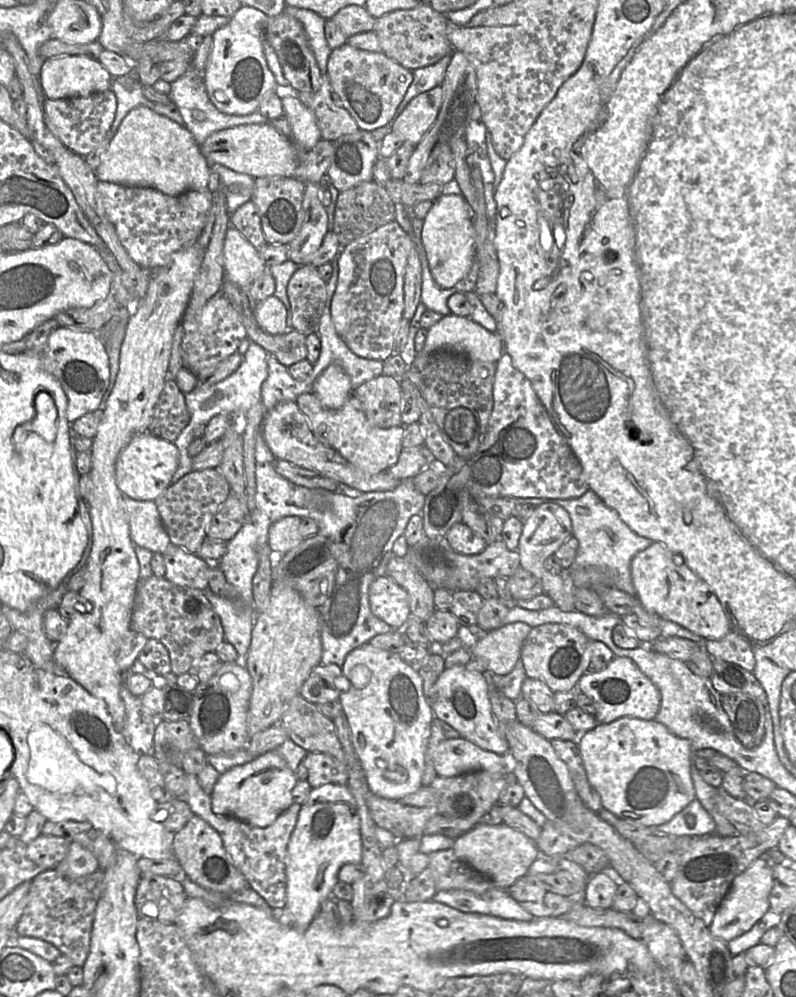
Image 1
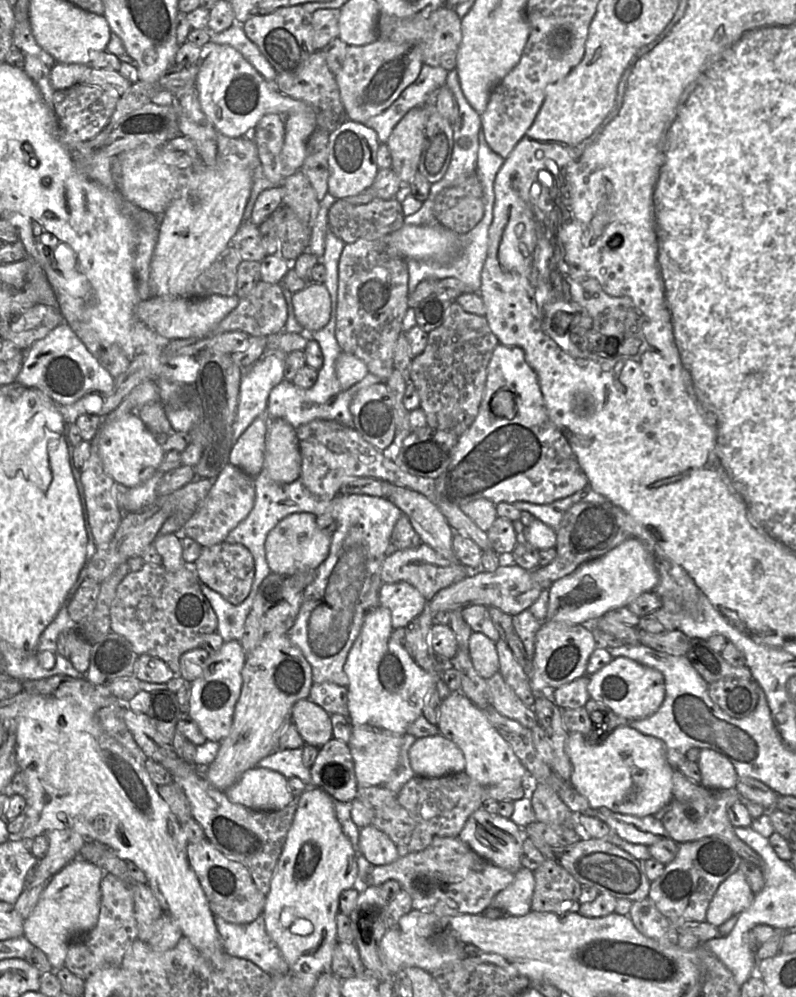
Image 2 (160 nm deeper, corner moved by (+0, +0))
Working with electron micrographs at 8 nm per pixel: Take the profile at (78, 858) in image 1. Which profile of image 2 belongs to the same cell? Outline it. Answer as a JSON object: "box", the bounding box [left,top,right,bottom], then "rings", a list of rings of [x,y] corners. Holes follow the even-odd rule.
{"box":[24,857,103,970],"rings":[[[77,857],[51,877],[39,900],[24,919],[24,936],[47,956],[54,970],[64,967],[70,943],[89,932],[97,923],[101,904],[103,870]]]}

